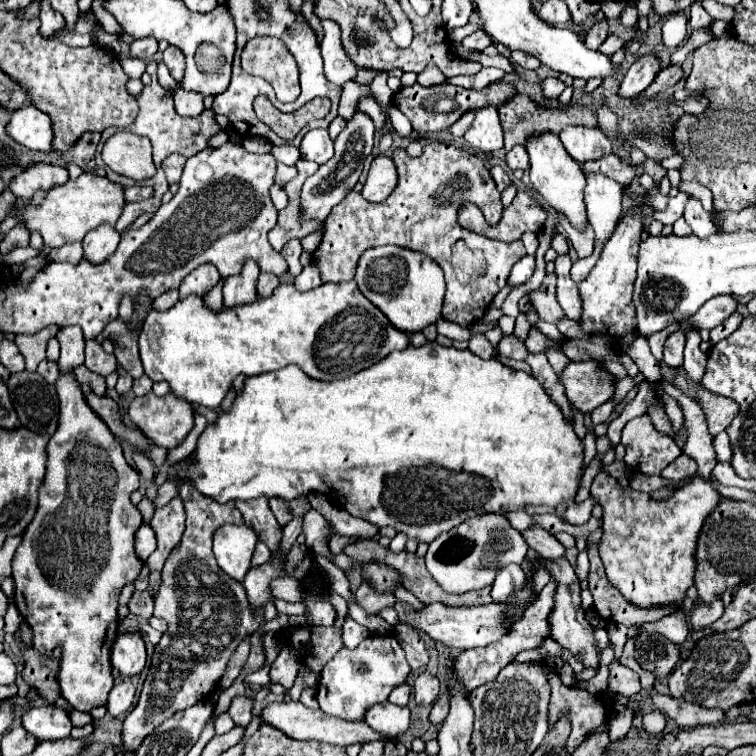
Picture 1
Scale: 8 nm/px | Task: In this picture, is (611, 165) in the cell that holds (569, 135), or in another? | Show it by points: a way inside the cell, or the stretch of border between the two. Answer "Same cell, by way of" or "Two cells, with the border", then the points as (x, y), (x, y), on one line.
Two cells, with the border (582, 165), (584, 164), (584, 162), (596, 161), (600, 158), (605, 158), (606, 156), (612, 155), (615, 151)

